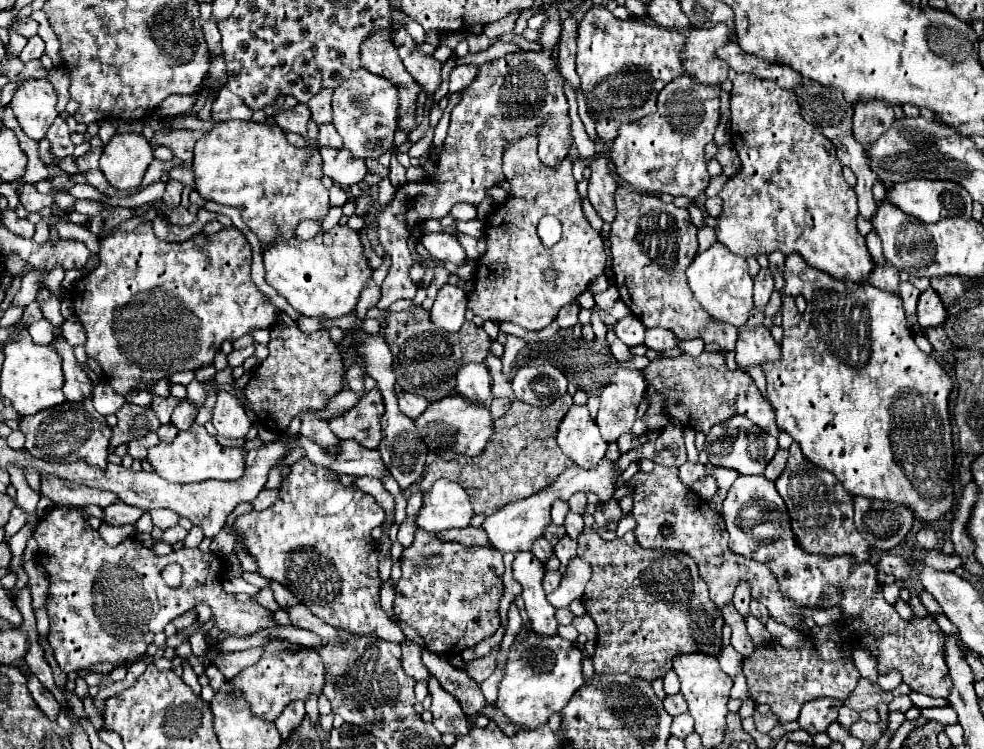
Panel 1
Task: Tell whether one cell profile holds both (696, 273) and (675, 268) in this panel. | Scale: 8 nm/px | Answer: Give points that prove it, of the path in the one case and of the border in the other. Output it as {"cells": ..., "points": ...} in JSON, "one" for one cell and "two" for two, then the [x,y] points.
{"cells":"two","points":[[699,253],[686,271],[687,282],[691,292],[693,292],[697,302],[703,306],[711,318],[714,318],[717,322],[735,326],[738,329]]}

